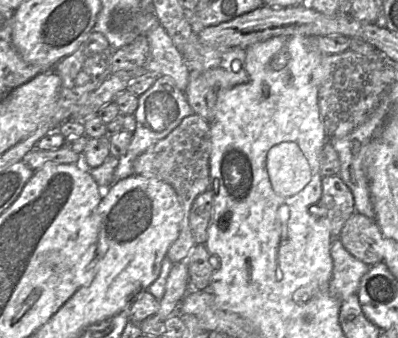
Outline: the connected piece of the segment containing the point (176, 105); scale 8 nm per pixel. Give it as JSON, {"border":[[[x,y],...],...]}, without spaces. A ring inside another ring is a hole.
{"border":[[[158,75],[152,87],[138,97],[138,102],[134,113],[136,129],[126,154],[119,157],[119,164],[114,171],[114,182],[135,174],[133,169],[135,159],[165,138],[180,125],[184,118],[194,114],[185,93],[177,87],[169,76]]]}

